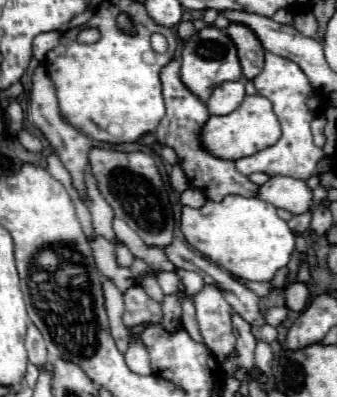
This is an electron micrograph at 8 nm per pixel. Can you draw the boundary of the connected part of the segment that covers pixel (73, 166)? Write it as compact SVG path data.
M39 66L33 74L33 88L31 88L31 104L29 104L29 114L31 114L31 120L33 124L43 132L43 136L49 140L51 148L59 154L63 166L71 172L73 176L73 186L77 188L79 196L82 198L85 196L85 180L84 171L89 164L89 152L91 148L95 146L95 142L85 136L83 132L79 132L77 128L73 128L71 124L67 124L61 114L59 114L59 108L57 108L57 98L55 98L55 88L51 86L51 80L47 78L47 70L43 66Z

